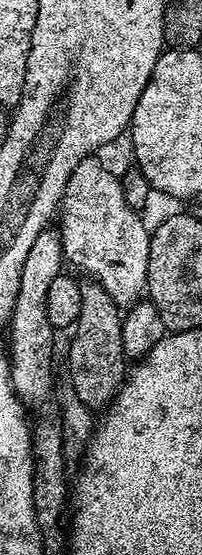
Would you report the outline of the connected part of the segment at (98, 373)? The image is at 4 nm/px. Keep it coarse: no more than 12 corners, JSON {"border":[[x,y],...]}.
{"border":[[94,280],[67,350],[69,384],[92,412],[128,373],[120,309]]}

